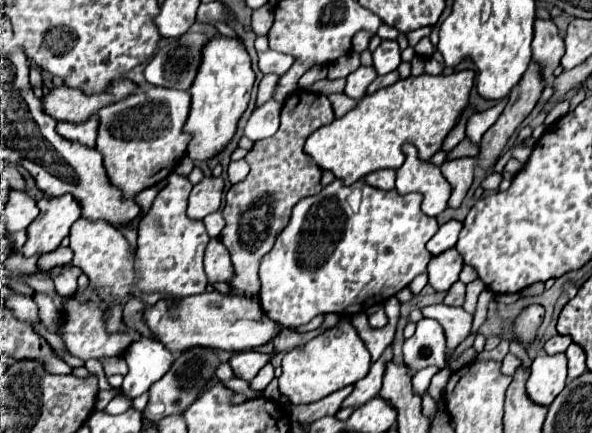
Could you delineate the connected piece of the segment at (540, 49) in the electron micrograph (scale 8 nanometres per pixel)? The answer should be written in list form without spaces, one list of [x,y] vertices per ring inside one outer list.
[[[535,20],[535,36],[533,36],[533,62],[543,68],[543,78],[549,82],[553,78],[553,70],[559,66],[561,56],[565,54],[563,38],[553,20]]]

